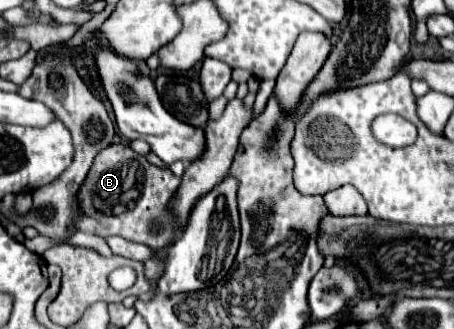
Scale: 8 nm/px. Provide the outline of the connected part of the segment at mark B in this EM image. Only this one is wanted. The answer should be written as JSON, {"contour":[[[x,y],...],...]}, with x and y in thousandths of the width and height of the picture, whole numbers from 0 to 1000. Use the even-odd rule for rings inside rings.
{"contour":[[[253,432],[214,468],[178,578],[170,584],[170,608],[174,608],[178,644],[183,644],[170,669],[170,693],[178,705],[227,717],[227,723],[231,717],[267,717],[275,729],[311,736],[328,754],[359,754],[363,742],[372,742],[381,729],[381,711],[390,699],[390,675],[368,693],[359,681],[381,663],[368,644],[368,620],[381,602],[394,559],[399,559],[399,541],[381,535],[372,523],[372,511],[346,511],[346,505],[328,498],[319,474],[293,462],[275,432]],[[337,687],[350,687],[350,705],[337,705]]]}

